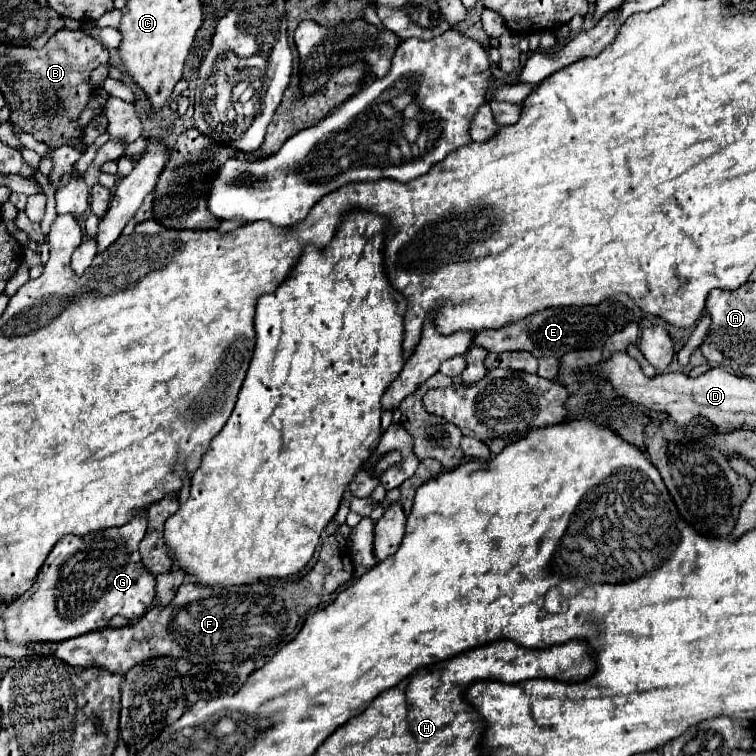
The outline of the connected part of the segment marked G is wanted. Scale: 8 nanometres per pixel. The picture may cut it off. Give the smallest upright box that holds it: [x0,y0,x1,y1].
[2,510,156,642]

